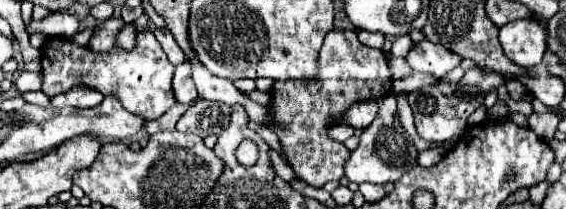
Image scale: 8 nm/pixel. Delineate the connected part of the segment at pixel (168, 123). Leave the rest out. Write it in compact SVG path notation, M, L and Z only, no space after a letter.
M176 104L174 108L170 108L170 110L164 114L164 118L158 118L158 120L154 120L154 122L146 122L144 130L146 130L148 134L160 132L160 130L174 130L178 118L180 118L188 108L190 108L190 104L186 104L186 106L184 106L184 104Z

